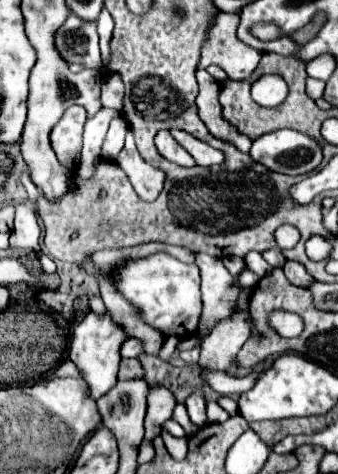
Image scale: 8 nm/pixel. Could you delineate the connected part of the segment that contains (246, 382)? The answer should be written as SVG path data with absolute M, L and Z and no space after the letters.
M252 370L252 372L250 372L248 376L244 376L244 378L228 378L226 372L210 372L208 378L206 378L206 382L208 382L216 392L228 396L228 394L234 394L234 392L246 392L246 390L250 390L250 388L256 384L258 376L260 376L260 374L258 374L256 370Z

